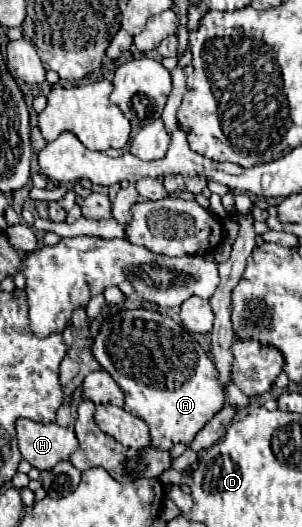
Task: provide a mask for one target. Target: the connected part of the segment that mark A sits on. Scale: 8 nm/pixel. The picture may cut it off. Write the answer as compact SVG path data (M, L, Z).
M146 309L120 311L118 315L112 315L102 323L102 329L94 339L92 351L102 369L108 371L124 391L124 409L140 417L148 425L154 447L172 449L172 445L176 443L190 445L196 433L224 407L226 397L224 387L220 387L220 379L216 375L216 365L200 347L200 343L168 315L160 315L156 311Z

